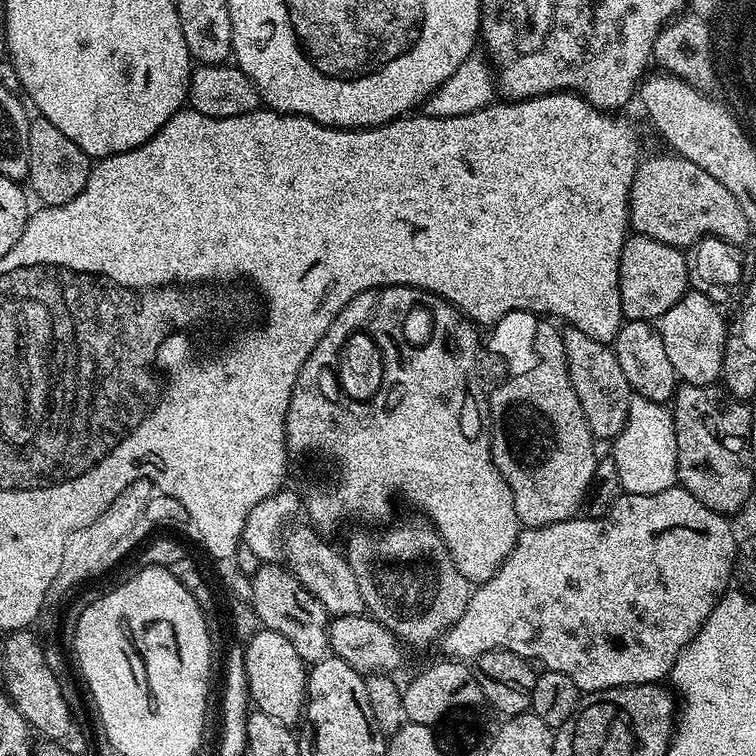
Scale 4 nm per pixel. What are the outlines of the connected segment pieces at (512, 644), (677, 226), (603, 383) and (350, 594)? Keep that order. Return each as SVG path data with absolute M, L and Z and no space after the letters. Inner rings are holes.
M673 486L658 494L624 492L612 503L611 510L598 518L581 515L579 518L554 522L550 526L524 528L503 566L473 591L460 621L443 633L443 655L461 662L472 662L490 650L501 648L537 665L544 664L540 666L549 672L566 674L566 678L570 678L581 693L663 681L671 673L678 654L696 637L698 630L711 621L716 603L729 591L728 583L733 583L738 535L732 529L732 522L729 517L702 506L702 502L698 502L698 498L694 498L694 494L685 488Z
M675 154L641 159L628 195L628 222L633 233L687 250L703 236L717 236L740 246L750 235L748 219L734 194L710 178L700 164Z
M569 327L567 331L563 333L564 348L568 352L570 378L578 400L582 402L582 412L586 414L593 437L600 442L611 441L626 426L630 402L634 398L633 390L626 382L626 374L622 374L622 366L618 366L615 351L609 345L582 334L582 330L577 328Z
M289 527L282 537L283 547L293 548L300 555L290 562L287 561L288 571L295 574L298 582L306 586L306 590L310 590L315 600L322 602L329 617L361 615L365 611L362 590L358 590L358 582L354 578L354 570L350 570L347 555L342 554L341 549L339 552L332 544L324 544L320 552L316 552L317 533L311 527L308 528Z

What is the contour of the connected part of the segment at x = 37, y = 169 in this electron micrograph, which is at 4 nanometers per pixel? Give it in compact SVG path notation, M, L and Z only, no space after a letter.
M36 118L29 123L26 184L30 192L32 187L31 195L33 197L36 195L41 205L53 208L78 198L78 194L82 194L86 186L93 167L90 157L81 148L74 146L74 142L70 142L70 138L66 138L66 134L62 134L62 130L54 126L54 122Z

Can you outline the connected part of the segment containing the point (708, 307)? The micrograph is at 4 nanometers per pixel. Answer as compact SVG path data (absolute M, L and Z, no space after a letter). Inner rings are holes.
M687 291L666 314L661 316L658 321L658 331L662 338L662 346L666 346L666 354L670 358L670 366L674 366L677 377L685 384L694 386L706 386L716 384L721 379L724 370L724 347L728 341L729 321L724 320L721 305L715 304L706 294L701 292Z

